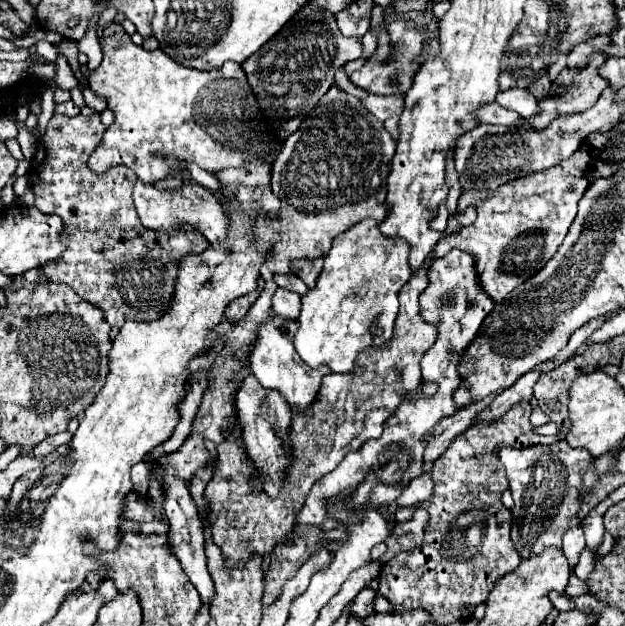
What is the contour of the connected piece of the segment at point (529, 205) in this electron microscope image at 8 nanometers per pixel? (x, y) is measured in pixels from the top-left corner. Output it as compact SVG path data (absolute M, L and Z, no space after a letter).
M582 146L570 160L560 162L542 174L528 174L502 184L488 196L478 190L464 192L458 202L458 212L462 214L466 206L474 206L478 212L476 222L460 228L456 236L442 238L430 258L442 258L452 248L472 254L482 290L490 300L502 302L514 286L534 276L560 248L576 216L578 200L588 188L584 178L588 168L592 168L592 150Z

